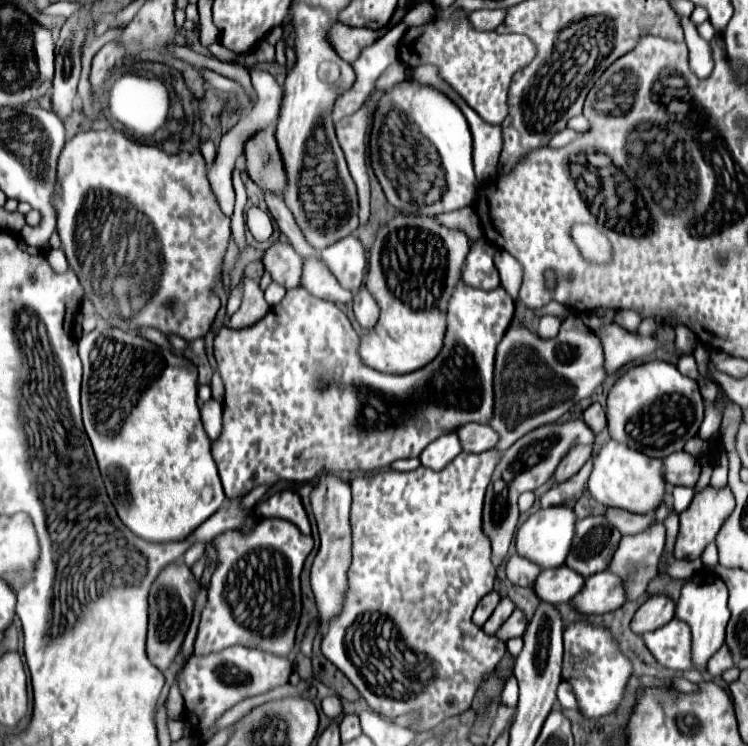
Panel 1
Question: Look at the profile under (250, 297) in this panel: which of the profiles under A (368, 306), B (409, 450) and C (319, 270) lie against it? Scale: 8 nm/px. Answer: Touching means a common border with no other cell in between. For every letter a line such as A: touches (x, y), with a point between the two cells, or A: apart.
A: apart
B: touches (248, 325)
C: apart

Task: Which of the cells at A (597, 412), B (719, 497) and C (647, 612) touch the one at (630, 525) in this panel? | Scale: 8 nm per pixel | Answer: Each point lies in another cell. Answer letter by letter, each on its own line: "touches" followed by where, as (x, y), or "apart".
A: apart
B: apart
C: apart

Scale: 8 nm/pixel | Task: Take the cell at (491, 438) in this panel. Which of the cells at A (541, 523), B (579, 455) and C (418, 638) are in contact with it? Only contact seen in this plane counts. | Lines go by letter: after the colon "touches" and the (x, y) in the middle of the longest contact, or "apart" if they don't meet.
A: apart
B: apart
C: touches (477, 453)

